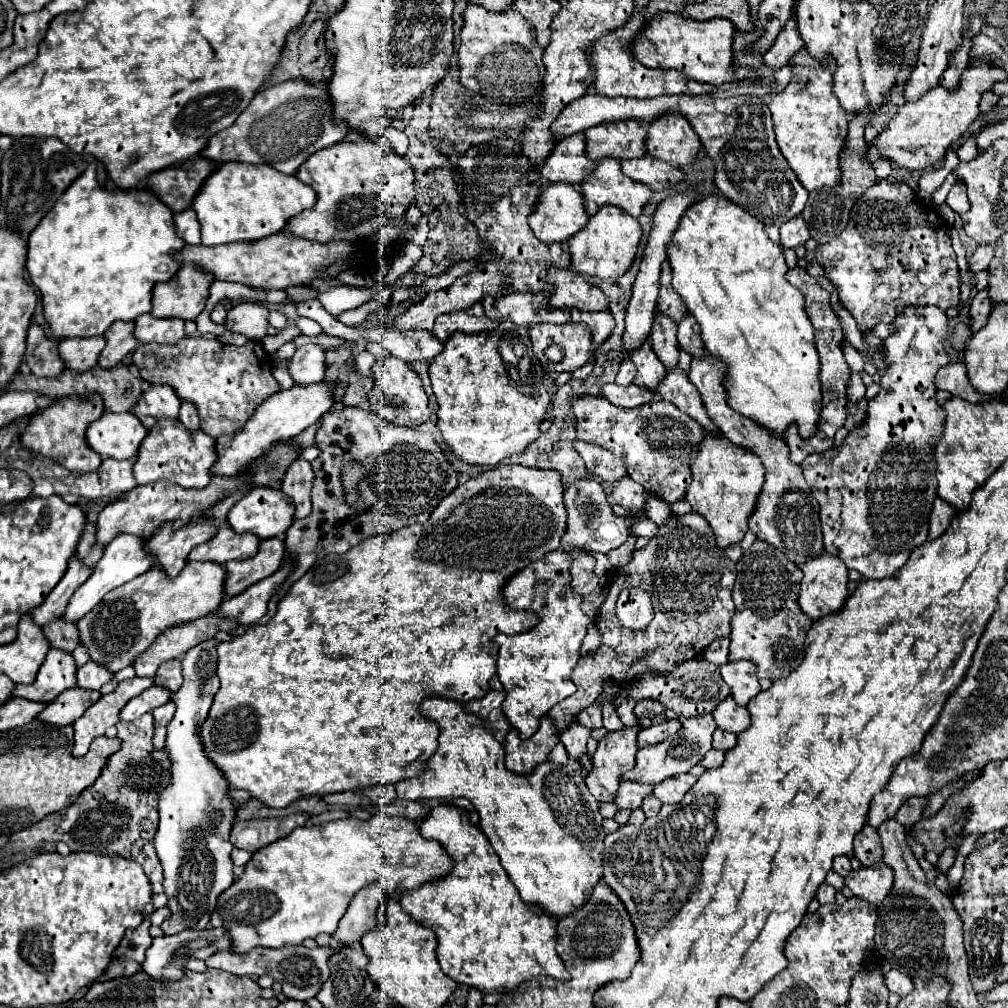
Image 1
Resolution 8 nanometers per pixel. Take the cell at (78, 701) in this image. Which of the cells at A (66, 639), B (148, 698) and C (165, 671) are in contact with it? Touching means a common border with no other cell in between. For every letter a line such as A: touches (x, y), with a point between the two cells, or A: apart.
A: apart
B: apart
C: apart

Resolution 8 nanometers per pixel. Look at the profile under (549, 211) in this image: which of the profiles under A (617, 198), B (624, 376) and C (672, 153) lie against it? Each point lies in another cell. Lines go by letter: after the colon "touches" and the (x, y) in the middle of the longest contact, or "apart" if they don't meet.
A: touches (583, 200)
B: apart
C: apart

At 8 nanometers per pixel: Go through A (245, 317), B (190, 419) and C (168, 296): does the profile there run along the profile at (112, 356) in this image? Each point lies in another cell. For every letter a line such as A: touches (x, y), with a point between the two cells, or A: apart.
A: apart
B: apart
C: apart

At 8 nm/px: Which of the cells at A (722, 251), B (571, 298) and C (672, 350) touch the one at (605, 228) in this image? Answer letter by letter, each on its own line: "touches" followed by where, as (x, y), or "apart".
A: apart
B: touches (576, 271)
C: apart

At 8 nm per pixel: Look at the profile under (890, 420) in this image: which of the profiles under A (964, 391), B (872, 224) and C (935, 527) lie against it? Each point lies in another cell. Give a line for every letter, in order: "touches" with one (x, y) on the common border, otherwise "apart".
A: touches (936, 373)
B: touches (918, 306)
C: touches (929, 516)

